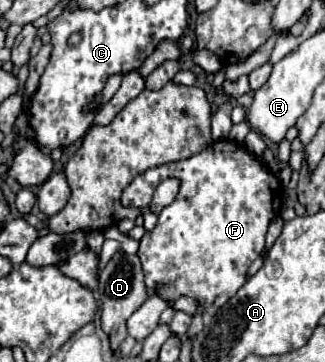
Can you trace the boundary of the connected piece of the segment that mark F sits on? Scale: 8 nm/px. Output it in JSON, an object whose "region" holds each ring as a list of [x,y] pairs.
{"region":[[[221,139],[191,159],[143,171],[127,185],[123,193],[137,193],[133,195],[133,203],[149,203],[151,195],[143,193],[155,193],[157,185],[169,177],[181,181],[179,195],[159,213],[157,227],[143,235],[137,251],[143,263],[145,285],[149,293],[157,293],[167,301],[183,295],[193,297],[201,305],[205,303],[205,311],[209,315],[215,315],[247,281],[249,265],[263,251],[269,223],[277,215],[277,209],[281,209],[281,181],[255,155],[247,153],[247,149],[239,147],[235,141]]]}

